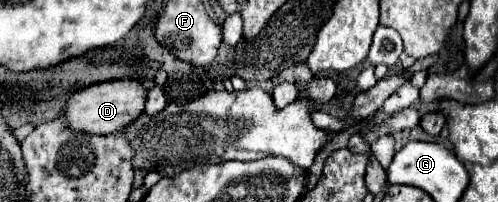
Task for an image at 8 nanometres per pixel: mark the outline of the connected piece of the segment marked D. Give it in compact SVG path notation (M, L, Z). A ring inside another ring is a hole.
M122 78L122 80L92 84L80 92L76 92L68 100L68 104L64 108L64 116L68 118L72 130L88 132L88 134L112 134L112 132L126 130L126 126L144 112L144 104L146 104L144 84L138 80L132 80L132 78Z

